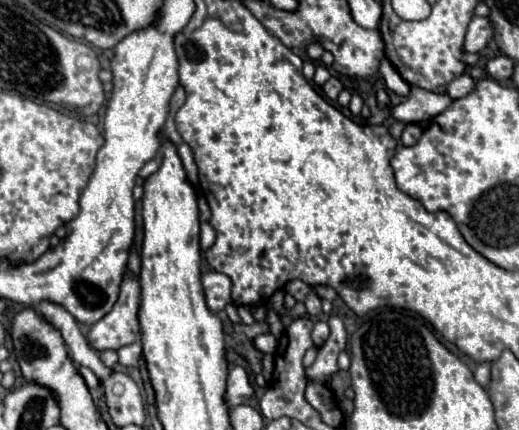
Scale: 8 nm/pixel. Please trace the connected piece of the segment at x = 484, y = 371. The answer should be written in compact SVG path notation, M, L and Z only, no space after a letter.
M482 362L482 364L478 364L478 368L476 368L476 372L474 372L478 384L488 386L488 382L490 382L490 366L492 366L492 362Z

